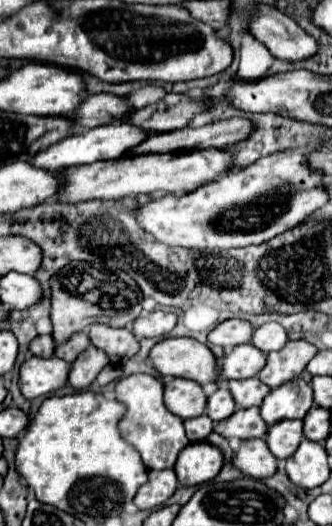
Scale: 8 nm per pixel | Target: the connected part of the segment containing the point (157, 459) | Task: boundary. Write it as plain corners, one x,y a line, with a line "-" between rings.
129,375
117,381
115,385
117,401
127,405
127,413
119,423
123,437
135,445
141,453
141,459
147,469
167,469
173,467
177,455
183,447
189,445
189,439
183,429
183,419
173,415
163,403
163,381
153,375

